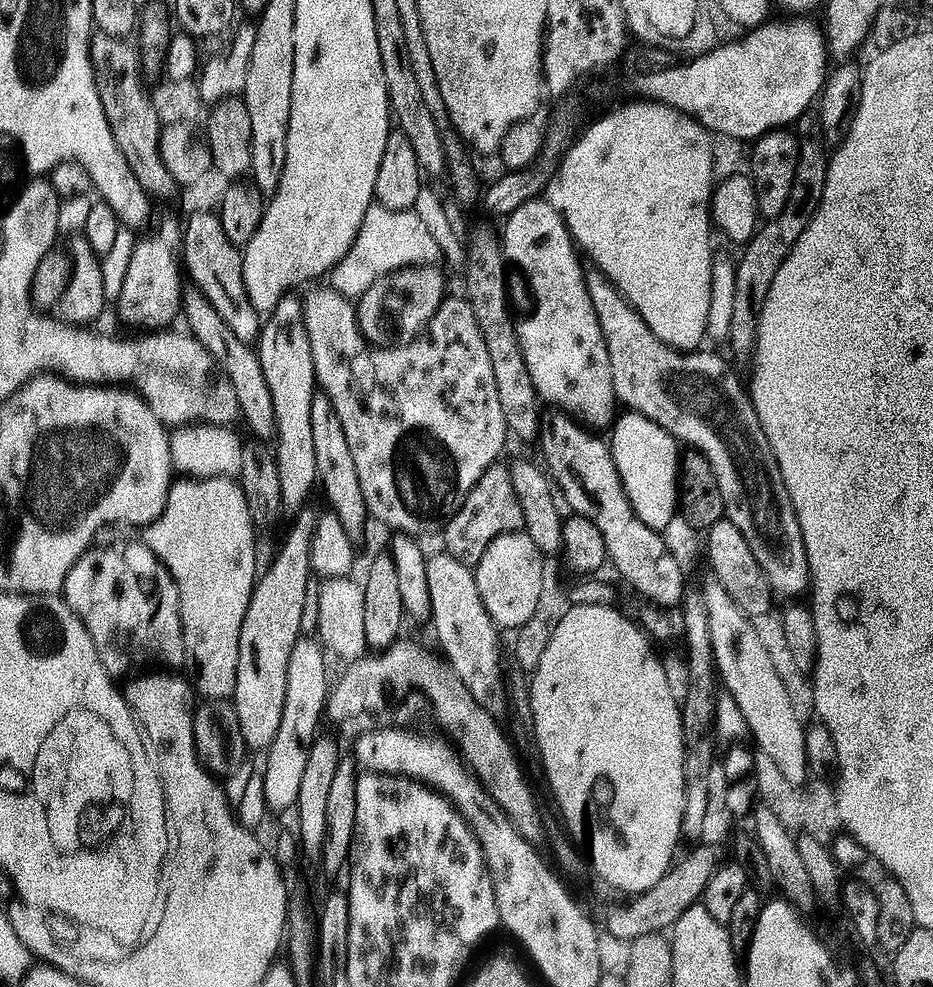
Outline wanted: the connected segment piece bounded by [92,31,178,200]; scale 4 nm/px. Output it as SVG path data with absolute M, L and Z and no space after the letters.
M97 31L92 38L92 65L94 78L98 86L98 98L102 98L102 110L106 110L106 122L110 122L110 130L114 134L114 142L118 142L118 150L126 162L130 162L130 170L134 170L134 178L142 182L148 195L153 198L168 200L178 191L175 176L170 175L160 149L160 133L162 125L150 95L150 88L144 85L145 73L141 67L141 54L130 46L127 39L108 37Z

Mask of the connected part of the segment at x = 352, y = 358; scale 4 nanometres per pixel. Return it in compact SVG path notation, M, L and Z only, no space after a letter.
M331 286L320 288L312 292L304 300L304 321L306 334L310 334L310 350L314 354L314 370L319 391L330 398L338 418L342 421L342 430L346 430L346 442L350 442L350 454L354 454L354 462L358 466L358 482L362 482L362 494L366 498L368 515L373 521L385 524L388 528L396 528L397 533L407 534L413 538L428 536L431 532L443 533L444 528L462 510L470 490L478 486L478 478L486 474L495 464L501 463L500 455L510 441L510 431L506 417L502 414L501 399L498 396L498 385L495 381L493 363L490 362L490 351L486 341L478 328L478 321L474 316L469 301L445 299L443 306L434 314L423 336L411 340L400 348L373 348L360 335L360 323L356 321L356 304L338 294Z

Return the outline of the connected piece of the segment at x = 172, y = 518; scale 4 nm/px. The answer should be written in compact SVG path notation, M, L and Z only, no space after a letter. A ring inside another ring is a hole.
M180 478L175 481L168 495L166 510L156 521L147 525L142 532L142 543L162 561L168 573L174 578L180 595L180 621L184 627L184 645L188 651L190 668L196 671L194 688L197 693L204 695L205 701L209 700L232 700L236 695L236 683L238 682L238 650L242 638L242 622L246 618L246 610L252 601L252 593L256 591L258 571L256 572L256 535L258 529L253 524L250 507L247 505L246 496L239 483L235 479L225 478L223 480L194 480L191 478Z

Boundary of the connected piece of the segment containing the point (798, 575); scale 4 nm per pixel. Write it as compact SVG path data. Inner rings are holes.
M592 270L587 273L588 289L590 290L590 302L594 302L594 314L598 314L598 322L602 326L602 334L606 338L606 350L610 350L610 370L614 370L614 390L616 391L617 401L621 405L624 404L625 409L631 410L638 415L644 415L650 422L657 423L662 430L674 437L680 446L686 446L694 452L700 452L710 462L710 466L714 470L714 478L718 478L718 486L722 490L722 498L724 499L724 511L726 520L735 531L742 534L742 538L749 543L750 550L754 552L754 558L757 559L758 566L764 572L764 576L768 584L772 587L773 593L777 597L781 596L800 596L809 591L812 582L812 571L808 565L808 555L806 554L806 542L802 534L802 526L798 522L798 514L794 510L794 502L790 498L790 490L786 490L786 482L782 478L782 470L776 464L776 456L772 453L770 442L766 438L766 434L760 425L760 419L756 413L756 406L752 403L749 393L740 385L737 373L734 371L733 365L723 360L720 356L715 356L712 352L704 352L705 350L697 350L690 353L682 353L676 351L675 348L668 344L662 343L654 334L654 330L650 330L650 326L646 326L646 318L642 318L642 314L638 314L638 310L614 285L608 281L608 277L600 272Z

